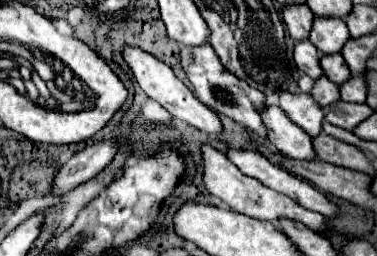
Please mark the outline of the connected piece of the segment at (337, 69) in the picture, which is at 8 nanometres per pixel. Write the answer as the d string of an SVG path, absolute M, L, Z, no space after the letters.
M328 54L328 56L324 56L320 62L322 62L320 66L322 66L324 74L326 74L334 84L340 86L342 82L350 80L352 72L350 72L350 68L346 66L342 54Z

